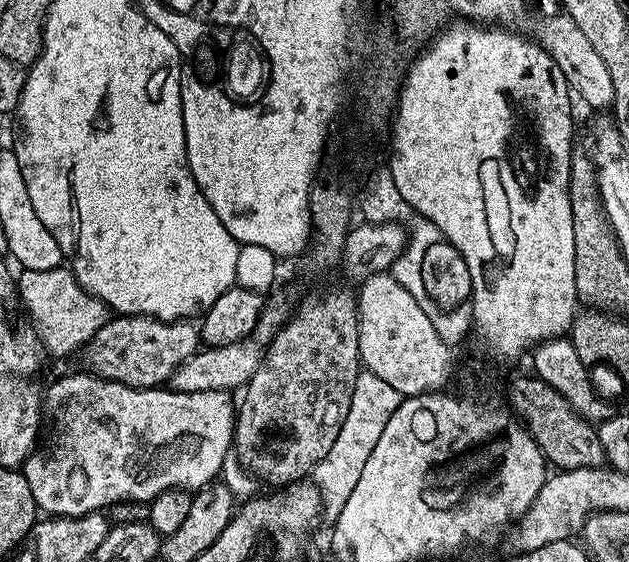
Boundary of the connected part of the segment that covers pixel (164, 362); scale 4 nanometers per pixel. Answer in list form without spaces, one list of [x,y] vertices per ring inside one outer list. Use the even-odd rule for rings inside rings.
[[[139,314],[111,317],[92,341],[81,351],[89,373],[110,382],[123,382],[137,390],[152,390],[169,383],[178,371],[200,349],[200,330],[193,321],[161,322]]]

